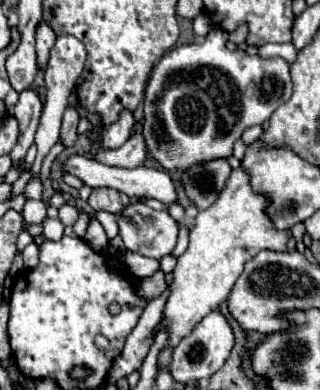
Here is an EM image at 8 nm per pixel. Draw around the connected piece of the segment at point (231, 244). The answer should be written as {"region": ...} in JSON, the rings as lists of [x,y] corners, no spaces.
{"region":[[[237,168],[237,170],[233,170],[231,178],[227,180],[227,186],[225,186],[223,194],[217,198],[217,202],[197,214],[197,222],[189,232],[189,248],[185,250],[185,254],[181,254],[177,258],[177,266],[173,268],[175,280],[171,284],[171,294],[167,298],[165,316],[163,316],[163,322],[171,322],[171,346],[175,346],[175,342],[179,342],[179,338],[183,338],[183,334],[189,334],[191,326],[195,326],[195,322],[205,318],[211,310],[219,308],[219,304],[223,300],[227,300],[237,276],[243,272],[245,260],[251,260],[255,254],[259,254],[265,248],[269,248],[269,250],[287,248],[285,244],[289,238],[289,232],[273,230],[271,222],[267,220],[267,216],[263,212],[265,206],[267,206],[267,200],[263,196],[257,196],[251,192],[247,174],[241,168]]]}

